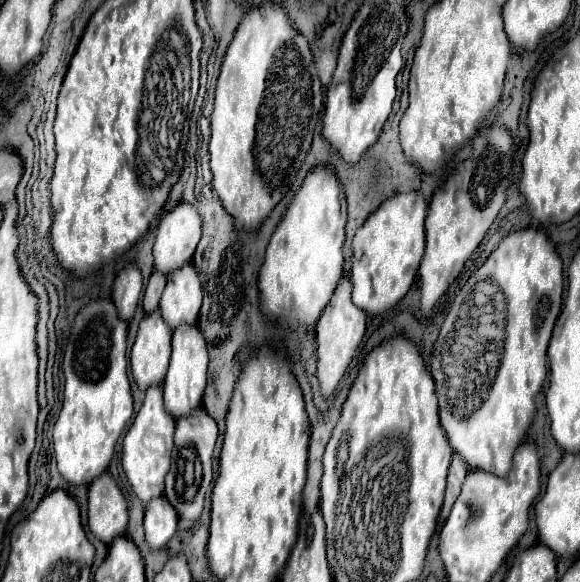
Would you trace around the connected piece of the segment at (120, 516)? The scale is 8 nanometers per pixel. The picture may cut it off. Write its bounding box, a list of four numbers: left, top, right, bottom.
[88,471,128,543]

